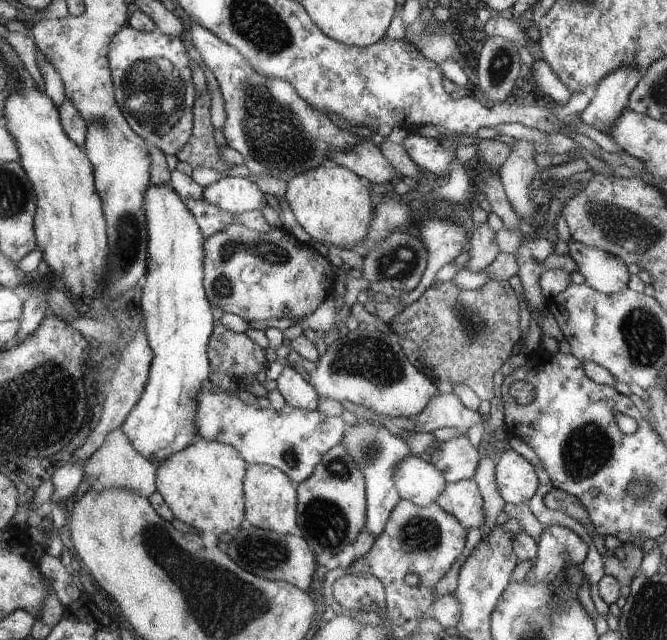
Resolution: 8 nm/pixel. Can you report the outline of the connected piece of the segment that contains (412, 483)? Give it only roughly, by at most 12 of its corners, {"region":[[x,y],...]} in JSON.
{"region":[[410,454],[398,465],[401,498],[436,503],[449,485],[427,457]]}

